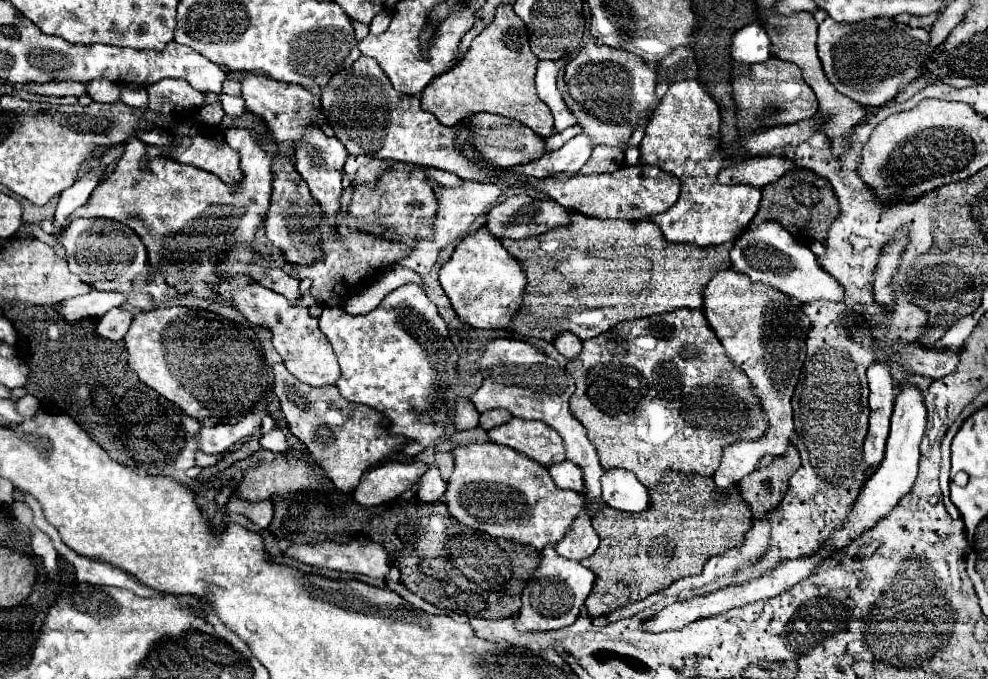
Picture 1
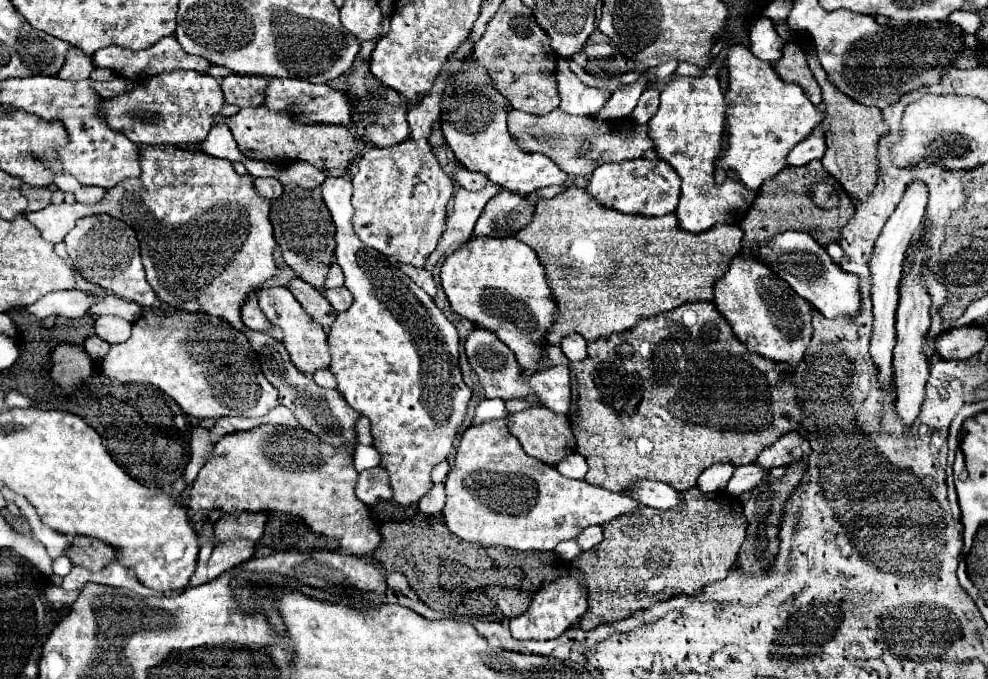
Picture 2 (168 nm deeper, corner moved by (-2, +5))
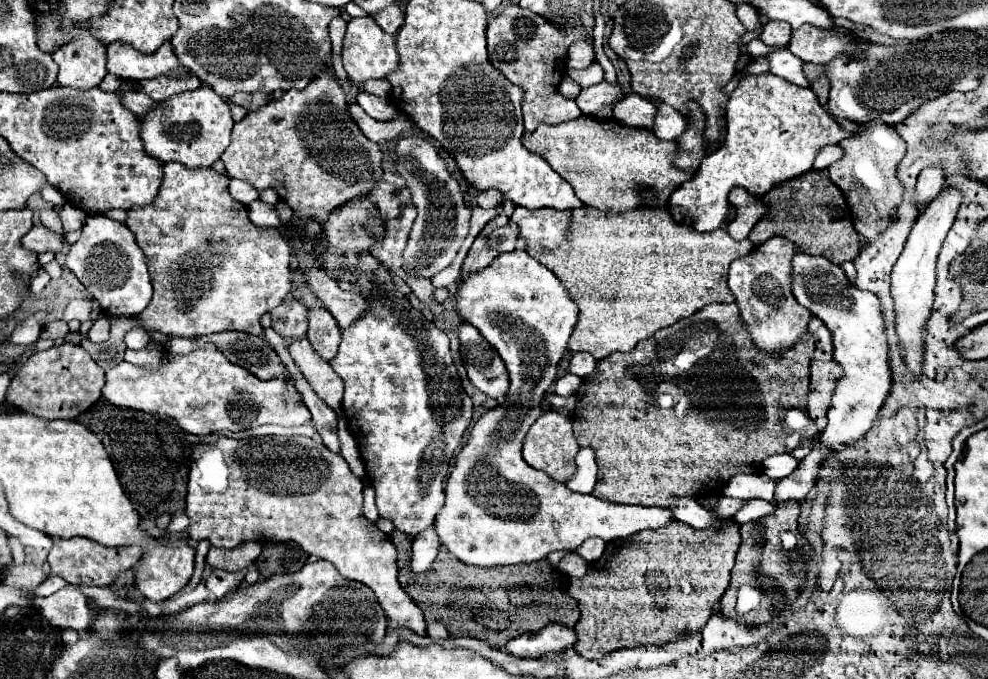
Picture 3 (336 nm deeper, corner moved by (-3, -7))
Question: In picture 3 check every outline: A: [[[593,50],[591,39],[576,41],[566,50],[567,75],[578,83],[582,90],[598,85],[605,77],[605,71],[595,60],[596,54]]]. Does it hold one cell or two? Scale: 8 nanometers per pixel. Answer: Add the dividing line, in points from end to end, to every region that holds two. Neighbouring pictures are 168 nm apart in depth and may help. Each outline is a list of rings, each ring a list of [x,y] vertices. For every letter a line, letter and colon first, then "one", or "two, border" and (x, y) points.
A: two, border (595, 61), (583, 68), (571, 68), (568, 70)

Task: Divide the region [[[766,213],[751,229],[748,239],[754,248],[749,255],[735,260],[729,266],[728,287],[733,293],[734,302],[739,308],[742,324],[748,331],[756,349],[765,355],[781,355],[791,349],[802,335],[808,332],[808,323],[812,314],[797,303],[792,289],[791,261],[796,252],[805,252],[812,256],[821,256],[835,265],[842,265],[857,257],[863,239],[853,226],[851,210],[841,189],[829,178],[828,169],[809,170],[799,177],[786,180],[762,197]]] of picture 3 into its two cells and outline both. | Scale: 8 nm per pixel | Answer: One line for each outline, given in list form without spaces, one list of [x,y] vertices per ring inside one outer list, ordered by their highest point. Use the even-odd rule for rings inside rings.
[[[828,169],[809,170],[799,177],[786,180],[762,197],[766,213],[751,229],[748,239],[754,246],[773,237],[791,241],[798,252],[821,256],[835,265],[842,265],[857,257],[863,239],[853,226],[851,210],[841,189],[829,178]]]
[[[773,237],[729,266],[728,287],[739,308],[742,324],[756,349],[765,355],[781,355],[808,332],[812,314],[797,303],[792,289],[791,261],[797,250],[794,243]]]

